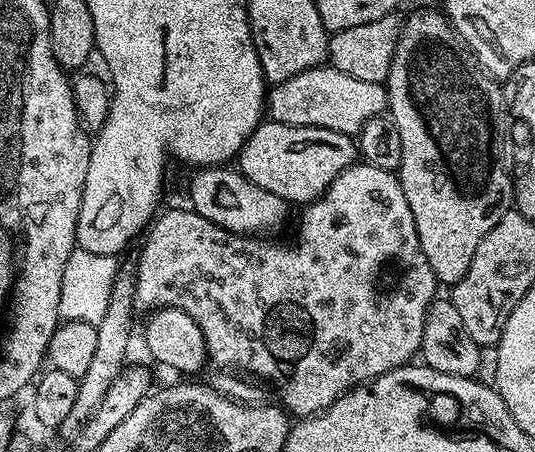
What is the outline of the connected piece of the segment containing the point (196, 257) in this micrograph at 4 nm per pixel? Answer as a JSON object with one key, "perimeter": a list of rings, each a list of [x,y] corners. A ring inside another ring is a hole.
{"perimeter":[[[362,162],[350,164],[342,174],[337,178],[333,178],[333,182],[326,188],[318,200],[312,200],[310,204],[302,209],[303,212],[299,216],[299,229],[295,232],[295,248],[290,248],[287,244],[274,244],[271,238],[260,238],[255,234],[244,234],[242,232],[230,232],[221,226],[217,226],[213,222],[209,222],[209,218],[201,218],[201,214],[197,214],[190,207],[171,208],[160,211],[156,215],[153,223],[146,229],[145,239],[142,241],[143,249],[139,252],[139,261],[133,264],[135,274],[135,308],[147,308],[146,310],[154,310],[157,308],[176,308],[177,310],[185,310],[185,314],[189,314],[189,318],[193,318],[197,322],[197,326],[201,326],[201,334],[207,343],[207,353],[209,355],[209,372],[211,368],[211,377],[209,383],[212,388],[217,389],[222,396],[229,396],[232,400],[241,400],[245,404],[278,404],[280,408],[286,410],[292,417],[302,418],[305,416],[316,416],[318,412],[324,412],[329,406],[333,406],[333,402],[337,402],[337,398],[341,398],[345,393],[353,391],[358,384],[368,384],[371,380],[378,380],[381,374],[385,374],[394,368],[402,368],[404,364],[412,363],[416,359],[417,353],[423,347],[423,331],[425,330],[425,316],[429,310],[429,306],[437,298],[437,281],[433,274],[433,266],[429,266],[429,262],[425,258],[425,250],[421,250],[421,238],[417,238],[417,222],[413,218],[413,210],[409,210],[409,201],[405,198],[405,190],[399,184],[399,177],[396,173],[386,172],[385,170],[377,170],[377,166],[369,166]],[[395,263],[400,268],[399,281],[396,282],[395,288],[387,288],[382,292],[379,289],[379,275]]]}

